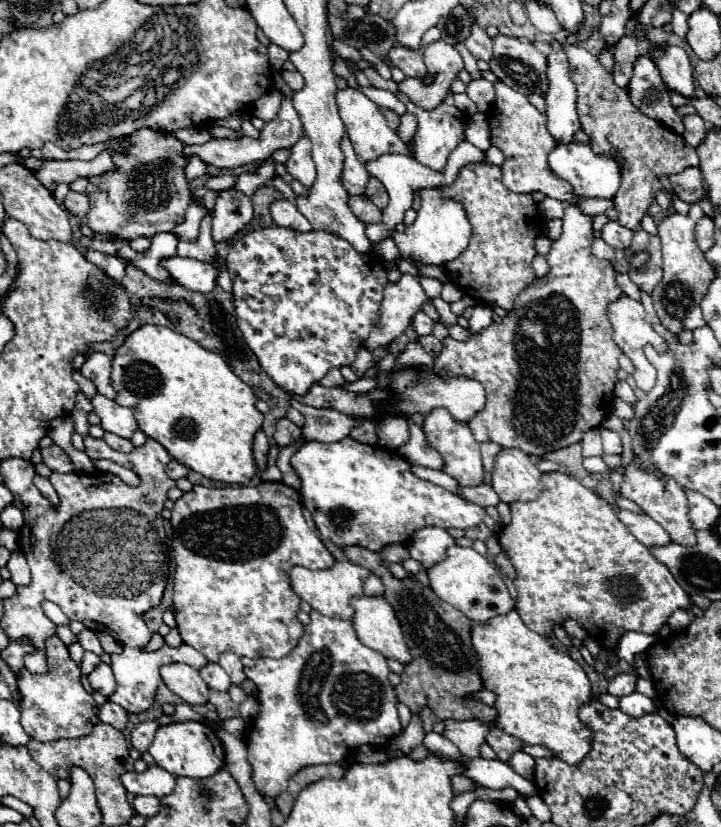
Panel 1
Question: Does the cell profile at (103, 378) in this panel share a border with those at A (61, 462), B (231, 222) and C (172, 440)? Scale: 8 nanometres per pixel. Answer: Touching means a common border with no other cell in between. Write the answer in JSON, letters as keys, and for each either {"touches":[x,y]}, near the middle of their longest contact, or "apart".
{"A":"apart","B":"apart","C":{"touches":[111,380]}}

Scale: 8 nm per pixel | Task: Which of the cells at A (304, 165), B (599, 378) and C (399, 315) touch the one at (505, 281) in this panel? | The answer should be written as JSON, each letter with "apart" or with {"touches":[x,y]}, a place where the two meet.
{"A":"apart","B":{"touches":[525,287]},"C":"apart"}

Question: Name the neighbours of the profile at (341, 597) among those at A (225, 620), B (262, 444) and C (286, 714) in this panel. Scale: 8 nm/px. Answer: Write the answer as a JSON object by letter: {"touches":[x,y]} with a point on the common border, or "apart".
{"A":{"touches":[304,567]},"B":"apart","C":{"touches":[330,616]}}

